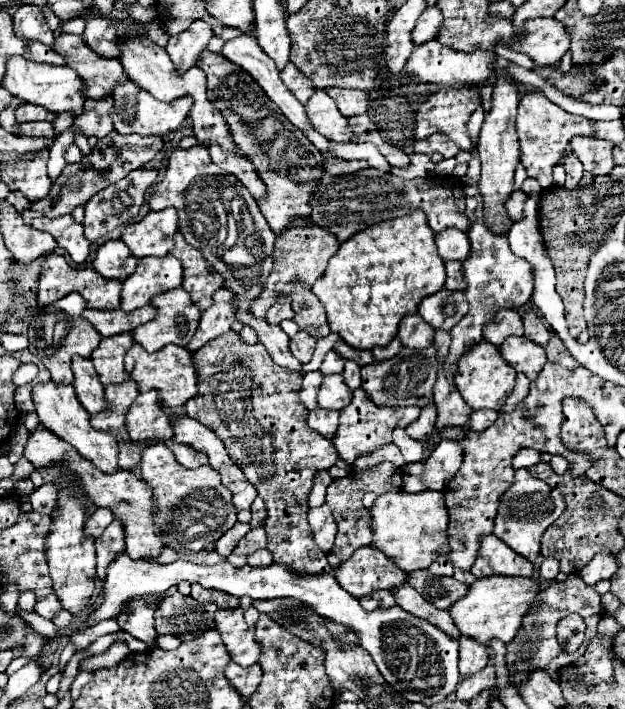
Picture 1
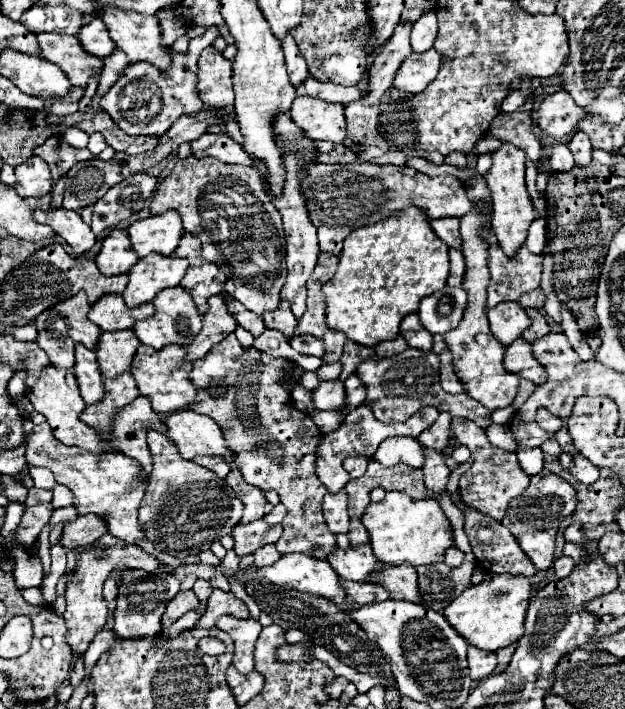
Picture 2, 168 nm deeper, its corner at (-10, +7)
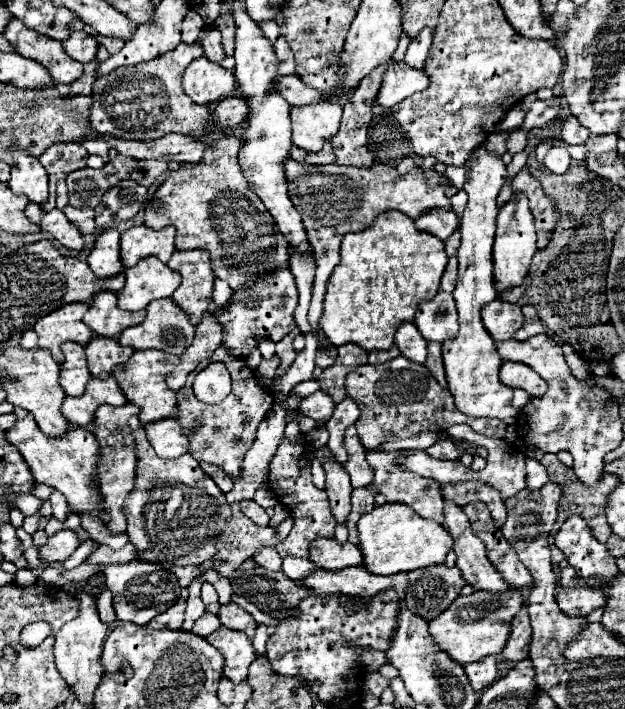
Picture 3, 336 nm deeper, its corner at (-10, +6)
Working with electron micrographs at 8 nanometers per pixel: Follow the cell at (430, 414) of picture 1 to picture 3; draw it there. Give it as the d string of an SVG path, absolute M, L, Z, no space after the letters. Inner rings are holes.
M444 438L444 440L438 440L434 446L430 446L426 450L432 458L438 458L438 460L458 460L458 450L454 446L454 442L450 438Z

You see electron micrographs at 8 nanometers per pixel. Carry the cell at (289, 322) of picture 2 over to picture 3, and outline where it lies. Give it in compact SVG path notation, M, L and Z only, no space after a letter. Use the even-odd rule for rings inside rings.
M280 264L272 274L252 280L252 284L244 284L244 288L234 290L232 300L224 308L216 308L212 314L222 324L222 346L230 350L234 358L246 358L262 340L262 334L272 342L280 342L294 328L294 310L298 304L298 290L294 276L290 272L290 264Z

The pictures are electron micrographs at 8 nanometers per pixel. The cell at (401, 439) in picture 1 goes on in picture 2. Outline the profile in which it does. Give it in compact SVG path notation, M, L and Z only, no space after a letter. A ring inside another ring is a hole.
M422 447L424 453L424 483L428 489L432 489L434 493L442 493L446 491L446 481L450 475L450 469L444 463L444 453L434 451L430 447Z

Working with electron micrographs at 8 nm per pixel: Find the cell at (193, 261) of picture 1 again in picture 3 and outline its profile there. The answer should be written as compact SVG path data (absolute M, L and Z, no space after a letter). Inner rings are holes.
M174 252L168 268L182 276L182 284L172 296L172 302L182 308L190 322L200 324L204 312L210 310L212 304L212 286L214 276L210 268L210 260L206 252Z

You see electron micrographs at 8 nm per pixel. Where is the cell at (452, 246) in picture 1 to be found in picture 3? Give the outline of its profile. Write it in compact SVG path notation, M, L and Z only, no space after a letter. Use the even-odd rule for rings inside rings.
M432 208L428 212L424 212L420 218L414 220L416 228L428 234L438 236L440 240L446 240L454 234L454 230L458 228L458 218L452 210L446 208Z

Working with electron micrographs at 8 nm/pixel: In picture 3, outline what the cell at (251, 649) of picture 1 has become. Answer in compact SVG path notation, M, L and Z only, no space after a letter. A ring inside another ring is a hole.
M220 626L212 634L208 634L206 640L224 656L224 678L234 684L244 682L248 666L256 658L252 642L244 636L244 632L232 632L230 628Z

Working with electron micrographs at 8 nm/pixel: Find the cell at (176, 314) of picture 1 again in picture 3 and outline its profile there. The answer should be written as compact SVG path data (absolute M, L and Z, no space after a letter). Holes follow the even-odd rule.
M168 298L168 300L154 300L152 304L148 304L144 322L124 330L118 338L118 344L130 346L134 350L160 350L166 354L180 356L188 348L188 344L192 344L192 340L194 340L194 326L190 324L188 316L180 312L180 308L176 308L176 304Z

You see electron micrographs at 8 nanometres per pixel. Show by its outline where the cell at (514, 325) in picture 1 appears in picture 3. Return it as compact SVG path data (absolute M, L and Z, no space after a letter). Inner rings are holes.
M492 300L488 302L482 312L482 322L484 328L488 330L488 334L494 340L508 340L514 336L516 330L522 328L524 324L524 316L520 312L518 304L510 304L510 302L502 302L502 300Z

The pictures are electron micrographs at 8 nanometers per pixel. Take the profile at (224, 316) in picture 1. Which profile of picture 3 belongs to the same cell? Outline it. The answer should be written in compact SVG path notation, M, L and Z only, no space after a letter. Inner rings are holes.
M206 312L202 322L196 326L194 342L180 356L180 364L166 376L168 388L178 392L186 384L186 376L194 372L202 360L208 360L212 356L212 352L220 346L220 340L222 340L220 324L216 324L216 320L212 320L212 314Z

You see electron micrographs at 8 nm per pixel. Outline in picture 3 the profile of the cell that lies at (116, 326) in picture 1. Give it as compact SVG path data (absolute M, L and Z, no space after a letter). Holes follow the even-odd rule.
M98 292L92 298L90 310L84 314L84 324L98 336L104 338L118 338L122 330L130 326L142 324L146 312L126 312L116 306L116 294L114 292Z

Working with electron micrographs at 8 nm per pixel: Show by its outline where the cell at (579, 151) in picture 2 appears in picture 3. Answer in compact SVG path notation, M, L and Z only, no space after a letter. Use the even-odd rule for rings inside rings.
M568 116L564 120L564 126L562 126L562 140L566 144L584 144L588 140L590 132L576 120L576 116Z

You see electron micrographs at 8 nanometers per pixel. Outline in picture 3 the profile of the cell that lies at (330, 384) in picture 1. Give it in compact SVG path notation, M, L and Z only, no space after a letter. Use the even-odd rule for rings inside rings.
M318 390L318 392L302 398L300 404L298 404L298 410L304 416L312 418L312 420L326 420L334 412L334 402L332 402L332 398L328 394L324 394L322 390Z

